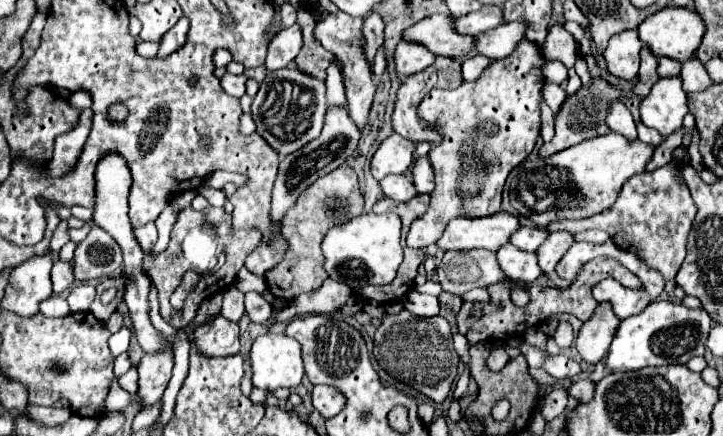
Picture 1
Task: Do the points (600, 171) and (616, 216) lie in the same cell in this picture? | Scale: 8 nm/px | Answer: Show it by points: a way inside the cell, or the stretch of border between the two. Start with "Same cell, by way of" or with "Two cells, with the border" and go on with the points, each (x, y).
Two cells, with the border (546, 229), (552, 222), (565, 219), (585, 219), (610, 209), (616, 202), (624, 182), (627, 182), (632, 176), (645, 171)

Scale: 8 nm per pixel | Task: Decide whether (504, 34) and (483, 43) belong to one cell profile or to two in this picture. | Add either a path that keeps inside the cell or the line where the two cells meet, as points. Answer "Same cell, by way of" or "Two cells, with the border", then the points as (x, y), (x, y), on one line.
Same cell, by way of (486, 49)

